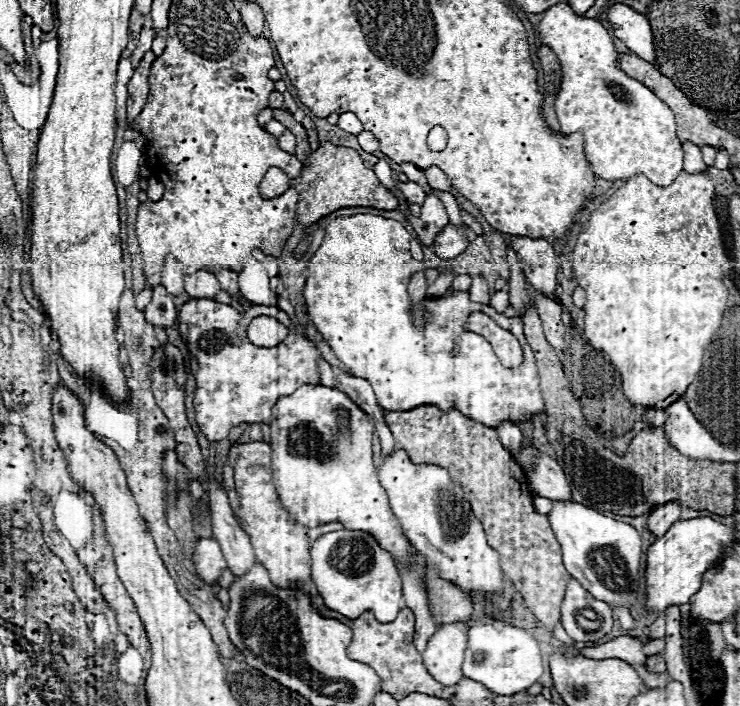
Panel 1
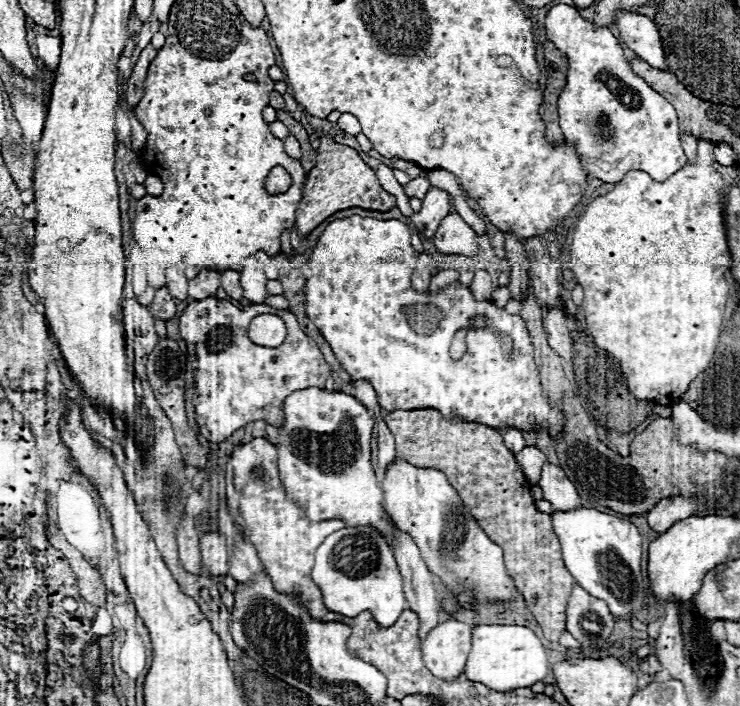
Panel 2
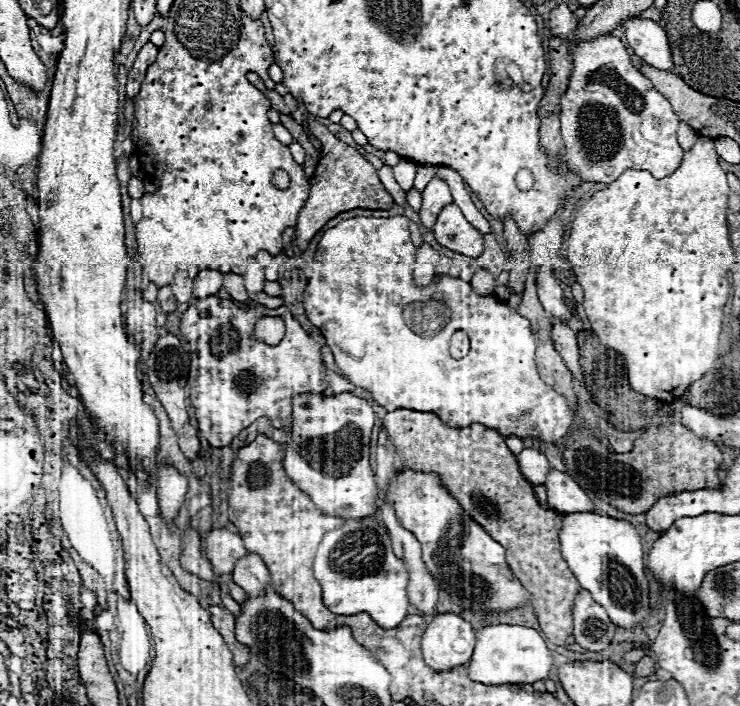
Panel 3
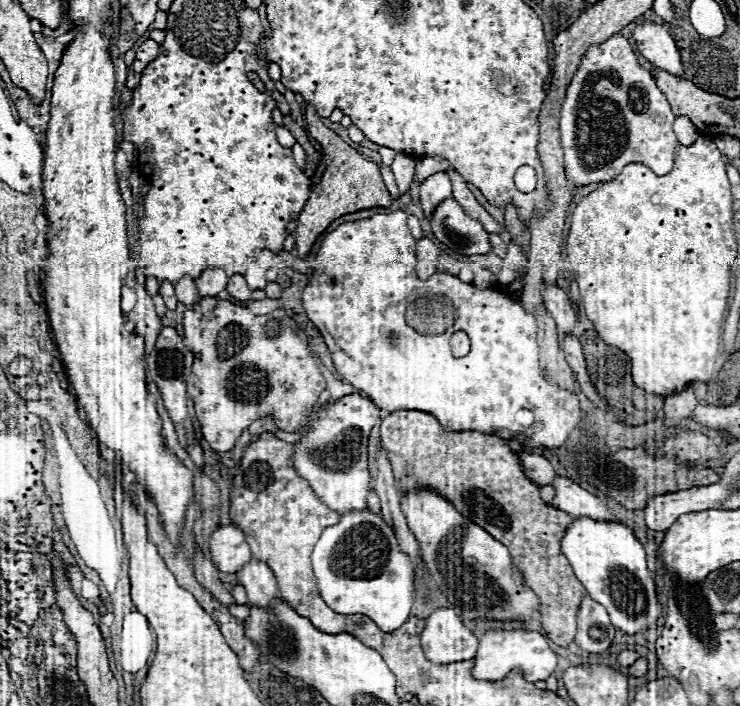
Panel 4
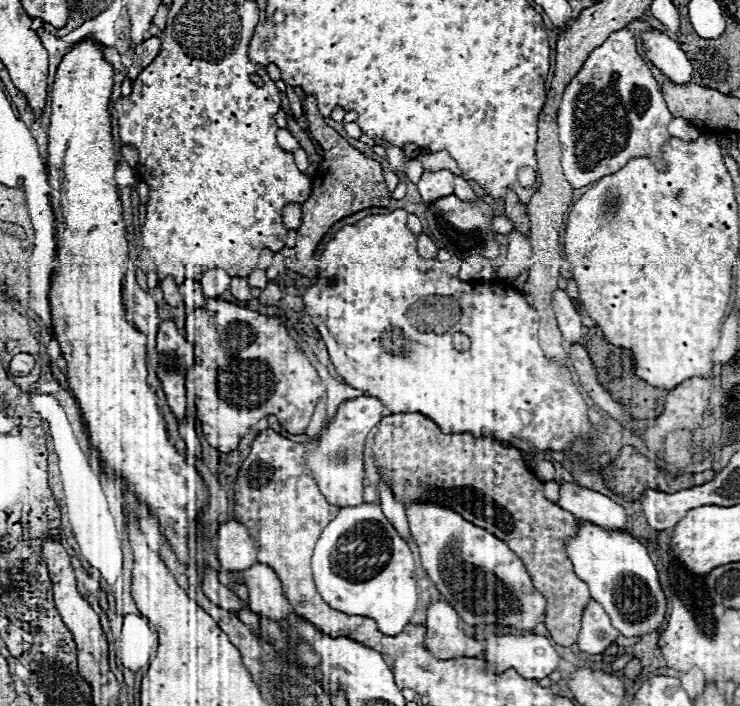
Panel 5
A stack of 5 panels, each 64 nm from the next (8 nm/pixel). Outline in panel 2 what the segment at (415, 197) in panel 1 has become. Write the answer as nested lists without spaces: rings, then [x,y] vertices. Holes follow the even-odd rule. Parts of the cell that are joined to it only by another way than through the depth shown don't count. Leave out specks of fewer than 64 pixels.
[[[422,170],[410,184],[406,184],[404,186],[404,192],[406,192],[406,196],[416,196],[416,198],[422,198],[424,196],[424,192],[426,192],[426,186],[428,186],[430,182],[428,182],[428,172],[426,170]]]

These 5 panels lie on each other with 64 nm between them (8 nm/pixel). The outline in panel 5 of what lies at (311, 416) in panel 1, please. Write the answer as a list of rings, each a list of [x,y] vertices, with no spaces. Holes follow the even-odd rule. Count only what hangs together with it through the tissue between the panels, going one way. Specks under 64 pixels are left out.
[[[358,396],[344,402],[338,408],[338,414],[324,426],[320,440],[310,442],[308,466],[316,478],[320,492],[334,506],[356,506],[362,504],[364,488],[364,466],[362,466],[362,448],[368,432],[380,424],[384,416],[384,404],[374,396]]]

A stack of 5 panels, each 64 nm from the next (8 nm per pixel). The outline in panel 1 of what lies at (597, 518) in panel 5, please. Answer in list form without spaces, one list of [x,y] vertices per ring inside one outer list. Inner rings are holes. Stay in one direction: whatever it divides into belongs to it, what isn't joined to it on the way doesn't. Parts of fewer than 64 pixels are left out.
[[[542,454],[536,462],[534,472],[528,472],[526,476],[530,480],[532,492],[536,492],[538,496],[544,496],[548,500],[560,500],[560,502],[572,500],[570,482],[566,480],[558,462],[552,460],[550,456]]]

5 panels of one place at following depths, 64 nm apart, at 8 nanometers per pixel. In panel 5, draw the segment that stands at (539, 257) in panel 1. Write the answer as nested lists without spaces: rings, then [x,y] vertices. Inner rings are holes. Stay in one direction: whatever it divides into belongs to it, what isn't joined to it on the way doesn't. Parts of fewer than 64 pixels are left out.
[[[554,290],[552,294],[554,300],[554,314],[558,320],[558,326],[562,330],[562,336],[568,344],[582,344],[584,346],[584,326],[582,326],[582,318],[576,312],[572,300],[566,296],[564,290]]]

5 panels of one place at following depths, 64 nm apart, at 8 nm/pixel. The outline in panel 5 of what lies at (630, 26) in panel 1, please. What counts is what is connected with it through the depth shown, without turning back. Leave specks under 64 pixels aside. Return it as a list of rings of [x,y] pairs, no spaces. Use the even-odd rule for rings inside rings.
[[[658,30],[642,32],[640,38],[642,38],[644,54],[650,58],[650,62],[658,70],[662,70],[662,74],[666,78],[670,78],[674,84],[692,82],[694,66],[690,64],[690,60],[686,58],[684,50],[680,48],[680,44],[676,40],[672,40],[670,36],[666,36]]]

